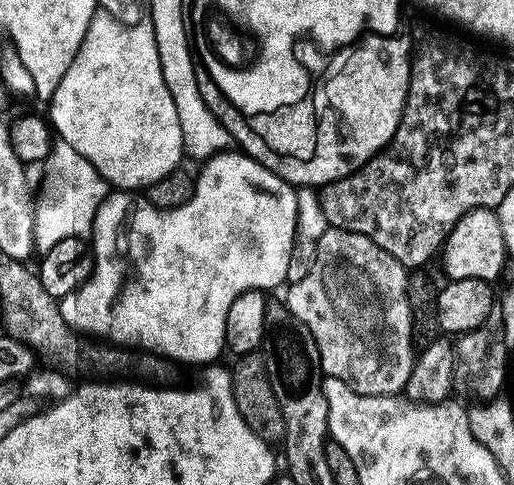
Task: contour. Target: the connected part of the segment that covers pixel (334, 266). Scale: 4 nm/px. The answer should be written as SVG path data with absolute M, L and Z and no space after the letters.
M327 226L326 232L319 237L314 253L314 261L312 273L308 273L308 277L304 277L304 281L296 281L289 284L288 290L290 292L284 296L284 302L295 319L304 324L312 333L312 337L318 346L318 352L320 353L323 376L344 381L353 391L361 395L397 395L405 392L406 383L410 379L416 358L416 351L412 346L410 338L412 325L410 324L410 306L408 305L408 297L406 296L407 268L401 267L389 253L384 249L380 249L380 245L376 245L376 241L372 241L366 235L352 233L351 231L345 231L339 227L332 226Z

